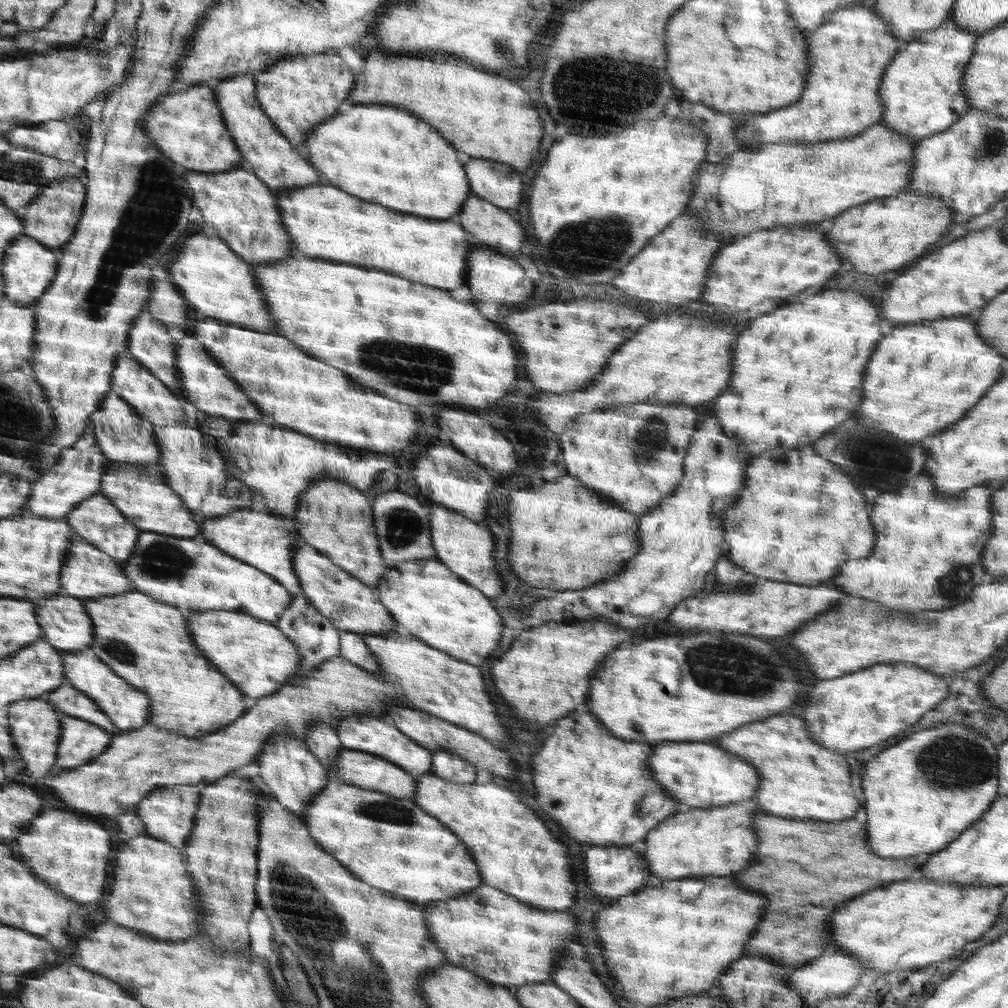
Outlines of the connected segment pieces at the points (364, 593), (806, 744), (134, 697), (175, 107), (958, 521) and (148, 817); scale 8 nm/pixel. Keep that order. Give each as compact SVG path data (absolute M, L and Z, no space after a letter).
M301 538L296 541L293 556L295 556L293 569L296 570L301 583L301 592L310 599L317 611L332 623L332 626L341 632L352 631L360 636L366 634L384 636L384 634L390 634L390 631L396 631L396 634L401 631L392 614L381 602L376 588L370 588L370 585L366 585L358 577L350 575L333 559Z
M770 715L764 720L739 726L710 741L744 762L749 762L757 770L761 784L758 785L753 800L766 815L832 822L854 816L854 812L862 806L852 792L846 753L828 750L815 742L801 718Z
M90 649L79 651L61 651L61 661L64 662L65 684L73 686L88 694L110 718L116 732L131 731L146 726L152 715L152 702L149 695L134 688L124 678L114 674Z
M196 85L185 91L168 93L165 97L159 98L147 112L143 126L145 126L145 134L149 135L149 139L158 147L158 150L186 170L198 173L230 172L245 163L234 144L228 127L224 124L221 112L213 90L203 85Z
M921 473L903 481L893 492L882 493L876 498L876 504L870 510L870 520L876 532L874 548L864 558L846 562L840 582L832 578L832 586L847 592L851 597L859 596L870 602L879 602L890 610L946 610L966 601L973 588L987 580L982 568L981 556L984 542L993 533L990 518L990 500L992 494L1002 483L986 483L962 491L958 498L944 498L938 493L931 478Z
M162 785L149 794L140 804L134 806L138 818L144 823L146 835L164 842L170 842L172 846L184 846L192 834L196 825L196 814L200 808L200 785Z

